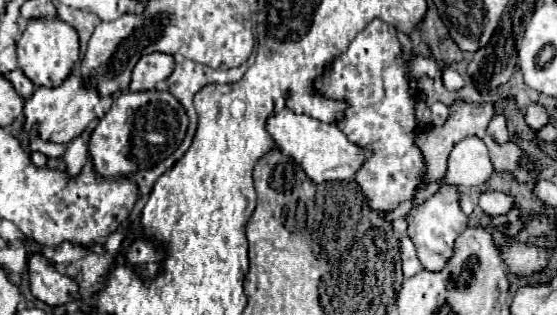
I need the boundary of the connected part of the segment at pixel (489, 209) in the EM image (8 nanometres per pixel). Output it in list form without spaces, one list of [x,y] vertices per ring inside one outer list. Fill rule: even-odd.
[[[487,191],[479,197],[479,207],[492,218],[506,214],[514,206],[516,206],[516,198],[504,192]]]

